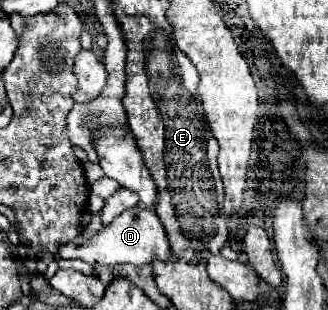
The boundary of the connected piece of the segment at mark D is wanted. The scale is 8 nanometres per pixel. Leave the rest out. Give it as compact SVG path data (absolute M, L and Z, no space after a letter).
M130 208L124 210L118 218L114 218L112 224L104 226L100 232L94 232L90 238L78 236L74 242L62 244L58 246L58 256L72 260L72 258L80 258L84 262L88 262L90 266L122 266L122 264L132 264L132 266L146 266L154 262L154 256L160 260L168 260L168 256L172 254L168 238L166 238L166 230L158 218L158 214L154 210L142 210L142 208Z

